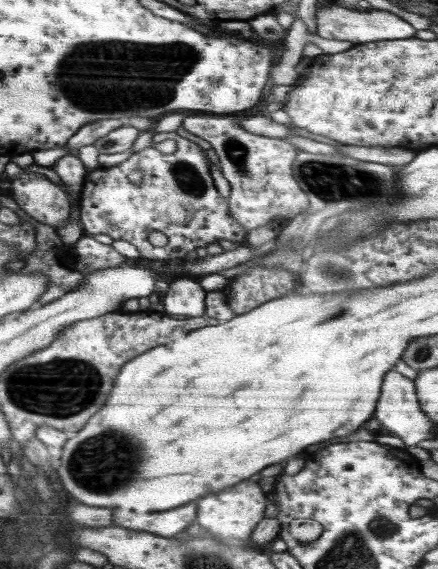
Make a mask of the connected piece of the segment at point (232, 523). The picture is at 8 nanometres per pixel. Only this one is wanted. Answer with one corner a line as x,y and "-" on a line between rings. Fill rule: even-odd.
241,481
239,485
223,491
223,493
215,493
215,495
207,495
207,497
199,499
197,501
197,523
221,540
230,537
247,540
255,526
264,518
268,502
268,499
265,501
265,493
259,489
257,483

